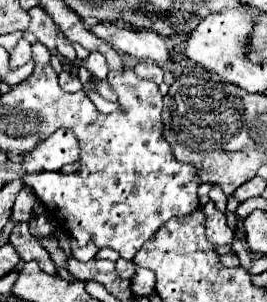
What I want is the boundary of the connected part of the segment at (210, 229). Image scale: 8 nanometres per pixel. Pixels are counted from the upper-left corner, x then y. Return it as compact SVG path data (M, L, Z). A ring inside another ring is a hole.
M213 202L203 206L203 212L207 216L207 226L205 226L205 236L213 246L229 246L235 238L235 232L227 226L225 214L215 210Z

